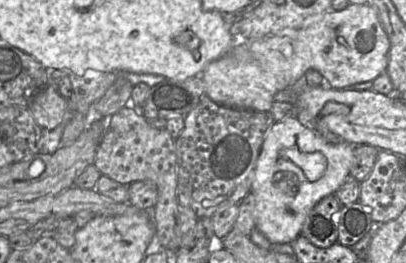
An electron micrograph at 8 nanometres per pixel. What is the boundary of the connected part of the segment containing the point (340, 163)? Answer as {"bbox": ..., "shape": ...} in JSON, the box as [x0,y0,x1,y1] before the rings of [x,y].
{"bbox":[251,118,355,243],"shape":[[[296,118],[275,122],[267,133],[262,145],[254,172],[251,193],[256,200],[255,227],[271,243],[293,242],[299,235],[312,208],[324,197],[337,192],[350,176],[354,160],[355,146],[348,142],[331,144],[324,141],[316,132],[303,126]]]}

